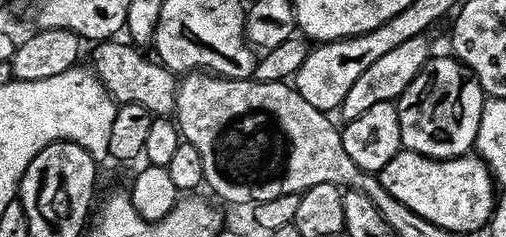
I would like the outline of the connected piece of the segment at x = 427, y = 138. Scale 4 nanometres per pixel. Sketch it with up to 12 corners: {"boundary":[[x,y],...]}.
{"boundary":[[435,55],[396,107],[402,148],[437,160],[475,147],[484,93]]}

